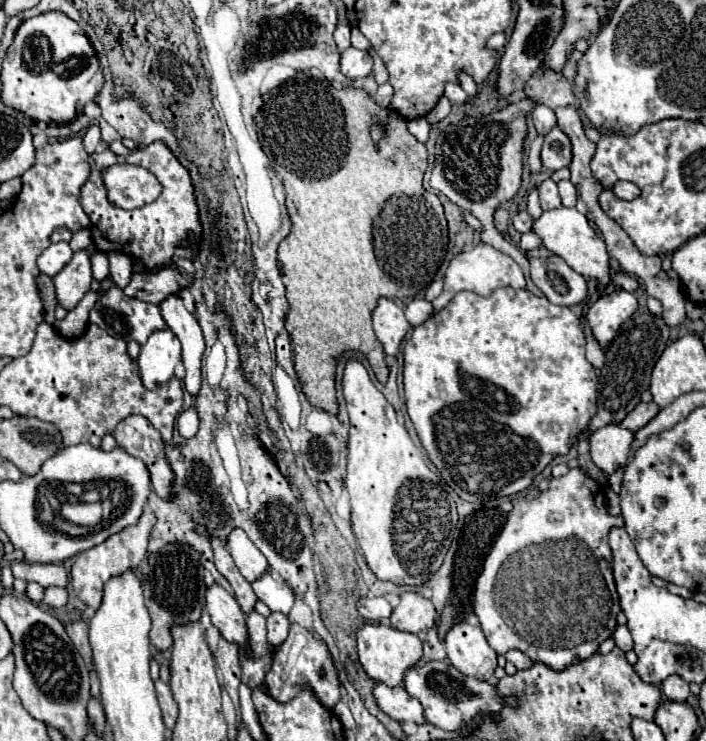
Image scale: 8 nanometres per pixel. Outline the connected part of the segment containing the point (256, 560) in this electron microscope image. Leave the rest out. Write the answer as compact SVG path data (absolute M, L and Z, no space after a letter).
M238 527L232 529L226 545L228 545L228 551L230 551L236 567L248 581L254 581L256 577L260 577L260 573L264 573L268 569L266 557L256 549L256 545L248 539L248 535L242 529L238 529Z

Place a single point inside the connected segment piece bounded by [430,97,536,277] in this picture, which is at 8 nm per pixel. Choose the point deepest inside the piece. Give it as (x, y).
(478, 166)

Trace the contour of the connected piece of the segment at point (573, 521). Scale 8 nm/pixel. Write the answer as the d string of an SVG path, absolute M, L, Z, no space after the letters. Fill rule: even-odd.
M570 469L564 477L558 477L558 479L550 479L550 487L546 491L542 491L536 499L524 499L524 497L516 497L512 501L512 511L508 513L508 521L498 537L498 541L494 543L494 547L490 549L486 561L484 561L484 567L482 567L482 573L476 581L476 591L474 591L474 613L476 617L480 619L480 625L486 633L486 639L490 643L490 647L498 653L498 655L504 655L512 649L518 649L522 653L526 653L533 662L544 663L554 669L554 671L560 671L564 669L566 665L570 663L576 663L581 661L581 656L587 659L600 647L600 643L608 637L612 637L614 629L616 629L616 615L620 611L620 599L618 599L618 593L616 593L616 585L614 585L614 577L612 577L612 551L610 551L610 545L608 545L608 533L612 527L622 527L624 521L622 517L612 517L606 509L606 497L604 497L604 487L598 485L596 481L592 481L582 469Z

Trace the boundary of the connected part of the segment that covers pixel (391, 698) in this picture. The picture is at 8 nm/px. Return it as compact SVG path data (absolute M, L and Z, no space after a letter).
M376 683L374 697L388 717L396 721L414 721L418 725L426 723L424 707L420 701L416 701L416 697L408 695L404 687L388 687L384 683Z

